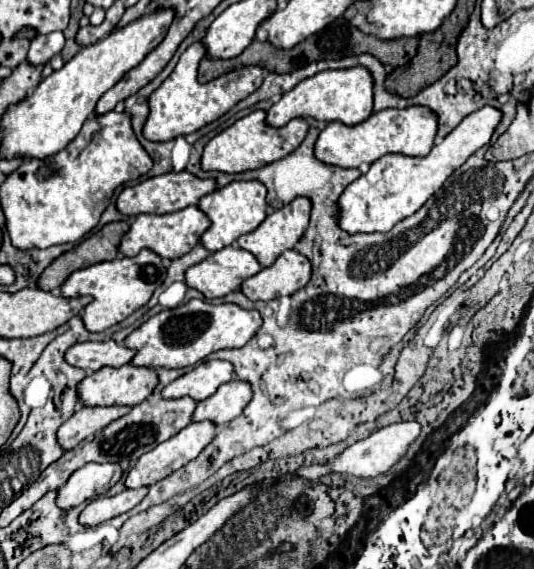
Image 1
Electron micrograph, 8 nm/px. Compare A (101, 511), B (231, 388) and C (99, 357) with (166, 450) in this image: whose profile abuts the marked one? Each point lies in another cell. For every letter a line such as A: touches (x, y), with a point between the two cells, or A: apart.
A: touches (137, 487)
B: touches (206, 420)
C: apart

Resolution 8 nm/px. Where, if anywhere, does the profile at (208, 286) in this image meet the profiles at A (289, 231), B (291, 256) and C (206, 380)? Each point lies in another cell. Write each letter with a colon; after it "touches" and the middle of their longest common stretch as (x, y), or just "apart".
A: touches (251, 254)
B: touches (249, 277)
C: apart

